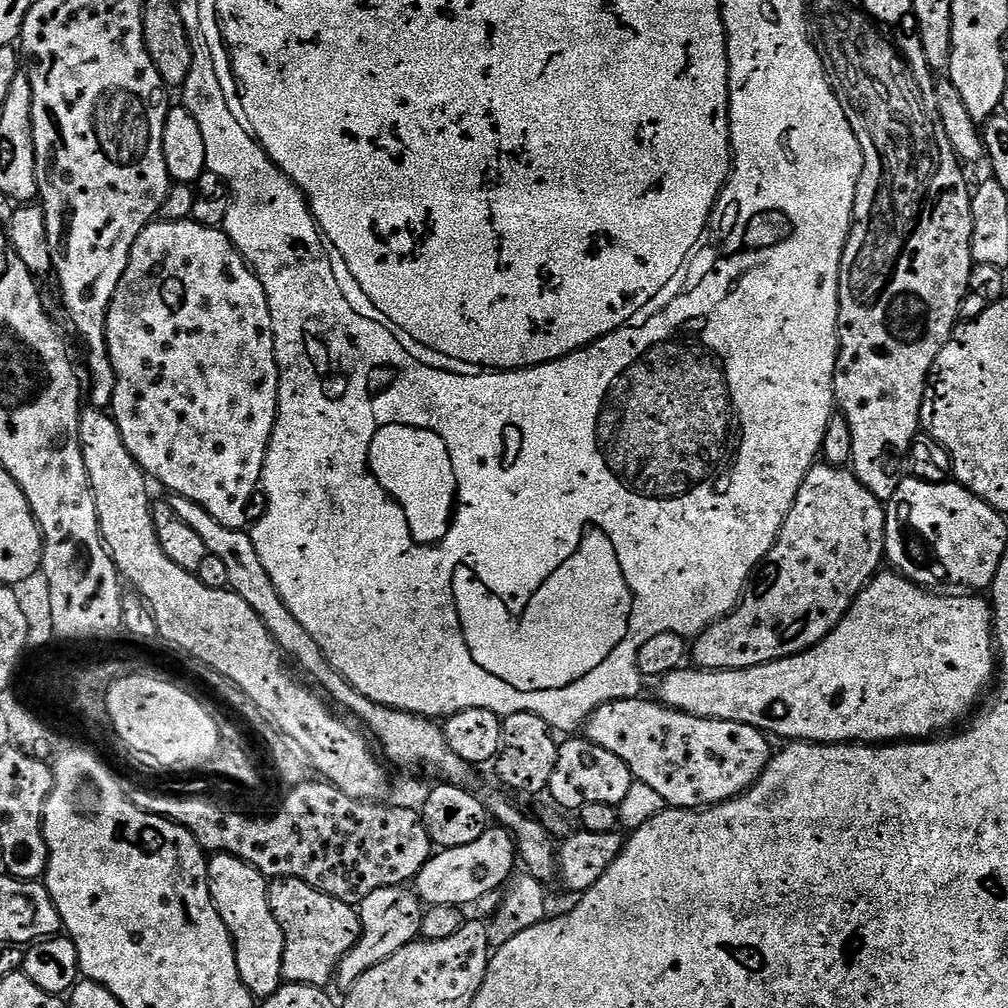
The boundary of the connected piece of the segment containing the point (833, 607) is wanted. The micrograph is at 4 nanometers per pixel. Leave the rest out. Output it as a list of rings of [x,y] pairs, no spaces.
[[[823,462],[813,464],[794,498],[794,506],[790,506],[790,514],[786,514],[786,522],[782,522],[782,530],[774,546],[741,595],[740,603],[730,615],[709,624],[707,630],[691,641],[691,663],[698,668],[709,668],[712,672],[753,668],[796,656],[822,642],[822,638],[838,626],[856,596],[885,563],[885,511],[882,501],[862,486],[855,472]]]

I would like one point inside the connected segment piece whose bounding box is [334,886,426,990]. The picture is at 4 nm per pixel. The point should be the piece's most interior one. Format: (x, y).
(391, 918)

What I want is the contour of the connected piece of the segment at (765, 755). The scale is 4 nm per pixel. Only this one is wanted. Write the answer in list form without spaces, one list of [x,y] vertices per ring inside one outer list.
[[[644,699],[619,700],[594,710],[594,714],[586,721],[586,738],[610,750],[610,754],[618,754],[618,758],[622,758],[622,762],[626,762],[632,771],[633,781],[650,786],[656,796],[664,799],[667,807],[710,808],[741,796],[756,783],[774,755],[774,748],[768,745],[769,737],[759,728],[738,722],[698,718],[674,710],[655,699]]]

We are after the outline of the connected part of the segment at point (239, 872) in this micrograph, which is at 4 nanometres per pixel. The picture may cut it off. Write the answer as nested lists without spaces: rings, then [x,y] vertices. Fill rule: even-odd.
[[[221,852],[208,861],[208,885],[214,906],[232,935],[240,981],[252,991],[253,997],[273,996],[284,980],[284,935],[270,910],[269,881],[254,866],[242,862],[242,858]]]

